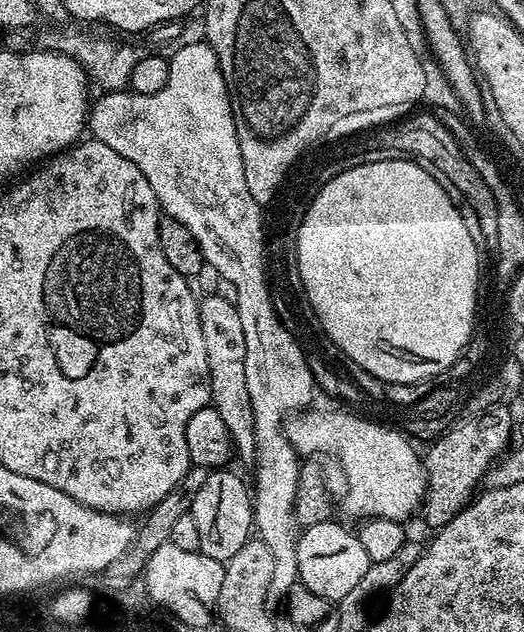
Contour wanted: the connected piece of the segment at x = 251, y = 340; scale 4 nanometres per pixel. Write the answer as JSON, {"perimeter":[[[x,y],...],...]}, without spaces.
{"perimeter":[[[207,41],[188,42],[176,55],[168,58],[170,80],[166,88],[153,94],[120,92],[115,95],[116,110],[104,110],[100,102],[93,101],[86,115],[86,126],[97,142],[114,148],[126,156],[130,164],[138,164],[138,172],[150,180],[154,196],[167,217],[178,220],[198,240],[204,261],[217,275],[234,284],[238,316],[242,319],[242,332],[246,336],[246,388],[250,392],[250,408],[254,408],[254,444],[256,445],[256,486],[251,491],[252,520],[255,533],[274,555],[274,569],[270,575],[270,588],[266,592],[269,607],[276,608],[287,599],[292,586],[297,585],[298,527],[296,524],[296,493],[302,473],[301,455],[290,444],[286,433],[286,419],[311,407],[314,379],[306,356],[295,336],[276,322],[264,287],[261,249],[264,245],[263,216],[259,204],[246,188],[246,168],[242,168],[242,148],[238,148],[238,132],[232,115],[232,101],[218,64],[218,56]]]}

